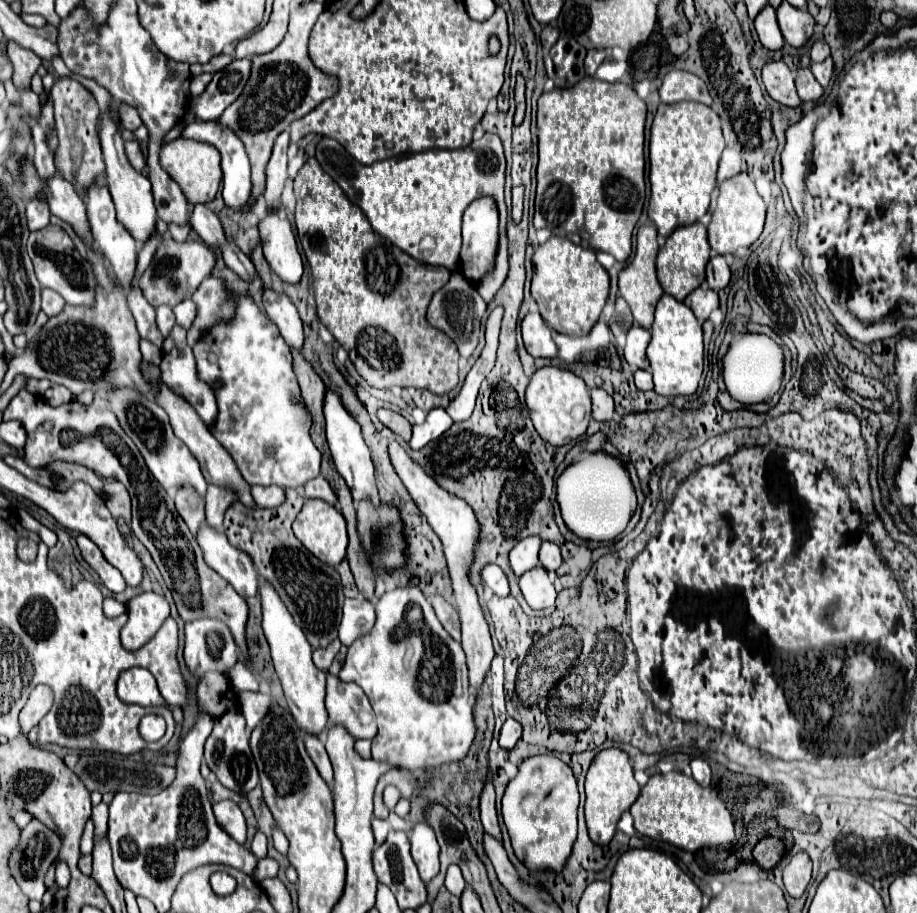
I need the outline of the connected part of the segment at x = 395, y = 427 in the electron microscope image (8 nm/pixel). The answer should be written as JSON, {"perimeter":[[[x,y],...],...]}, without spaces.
{"perimeter":[[[379,410],[377,416],[387,428],[391,428],[395,434],[399,434],[405,442],[411,440],[411,424],[407,418],[403,418],[401,414],[397,414],[393,410]]]}

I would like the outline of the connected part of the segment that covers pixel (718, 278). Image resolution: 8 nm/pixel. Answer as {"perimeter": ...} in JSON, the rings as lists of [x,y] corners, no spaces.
{"perimeter":[[[713,256],[707,264],[707,282],[709,286],[719,292],[721,288],[725,288],[731,280],[731,272],[729,272],[729,266],[725,262],[723,256]]]}

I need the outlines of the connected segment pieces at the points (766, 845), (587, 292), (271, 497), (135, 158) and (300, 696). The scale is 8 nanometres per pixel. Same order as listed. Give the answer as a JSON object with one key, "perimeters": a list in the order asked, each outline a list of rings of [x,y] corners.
{"perimeters":[[[[763,838],[763,840],[753,848],[753,858],[755,858],[755,862],[757,862],[761,868],[769,870],[769,868],[773,868],[773,866],[779,864],[783,852],[785,852],[785,846],[783,846],[781,840]]],[[[551,236],[547,242],[539,244],[531,262],[531,296],[539,304],[545,324],[567,336],[587,336],[609,296],[609,274],[597,262],[595,252],[567,238]]],[[[251,486],[251,496],[259,508],[275,508],[285,500],[283,488],[279,486]]],[[[137,140],[125,142],[125,152],[127,152],[127,158],[129,158],[131,166],[133,166],[135,170],[143,172],[143,170],[145,170],[145,156],[143,156],[143,152],[141,152],[139,142],[137,142]]],[[[263,584],[259,588],[259,594],[263,602],[263,632],[271,646],[271,658],[273,658],[277,676],[283,684],[287,706],[303,734],[319,736],[325,730],[329,720],[329,714],[325,708],[325,674],[319,668],[315,668],[311,660],[311,646],[305,634],[301,632],[301,628],[295,626],[285,604],[279,602],[277,592],[269,584]]]]}

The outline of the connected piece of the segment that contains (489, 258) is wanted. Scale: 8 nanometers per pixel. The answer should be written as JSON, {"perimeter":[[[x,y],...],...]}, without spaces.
{"perimeter":[[[479,198],[463,214],[463,250],[459,270],[469,282],[481,280],[491,268],[497,252],[499,214],[491,198]]]}

